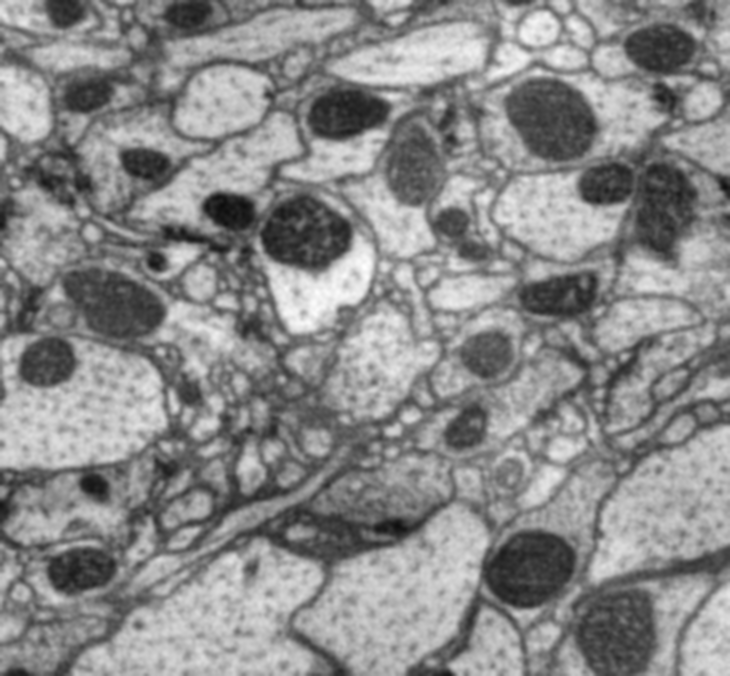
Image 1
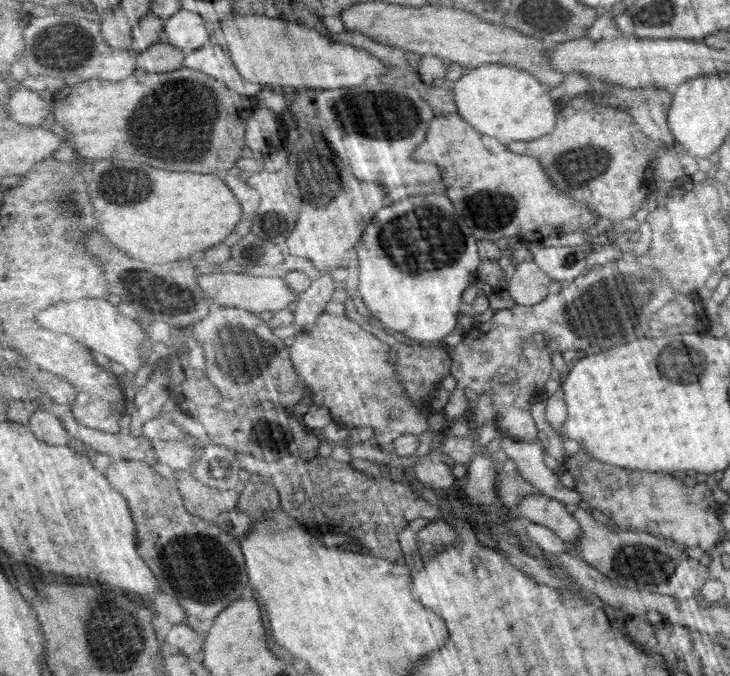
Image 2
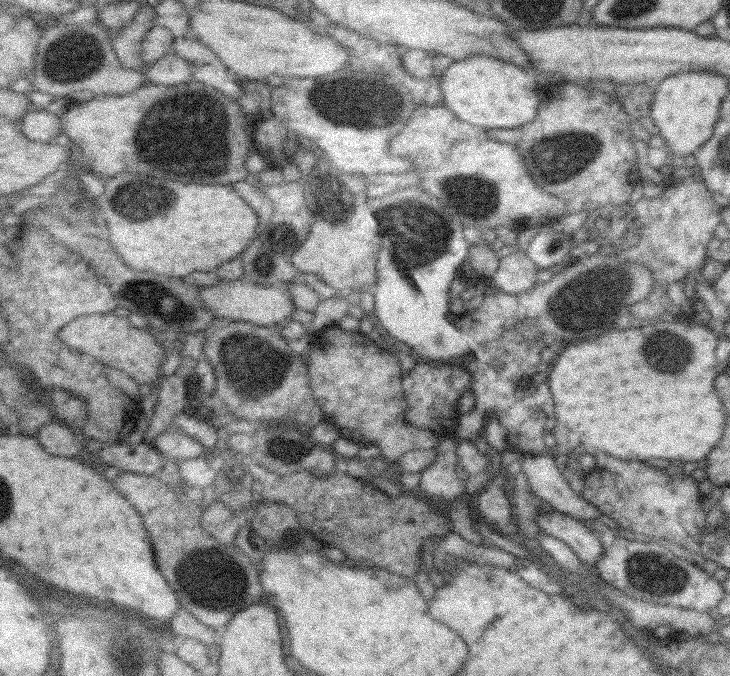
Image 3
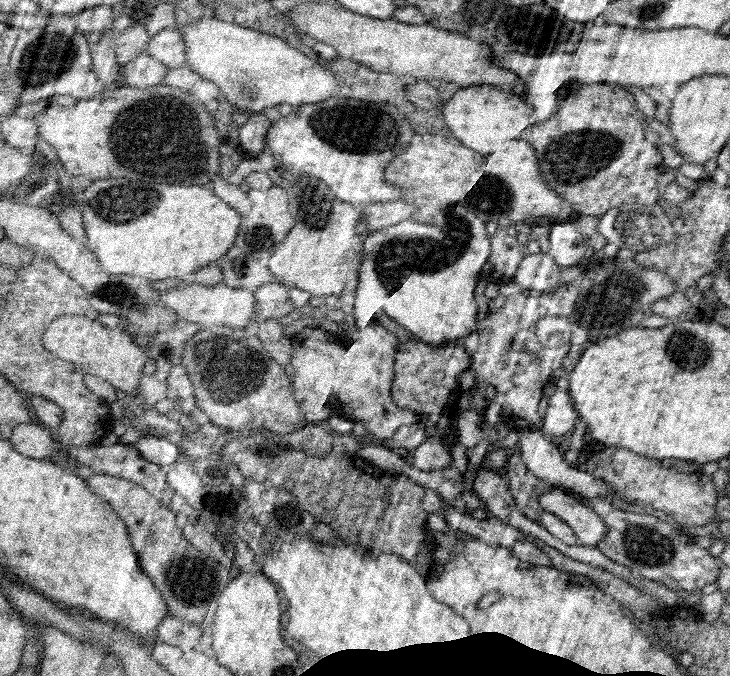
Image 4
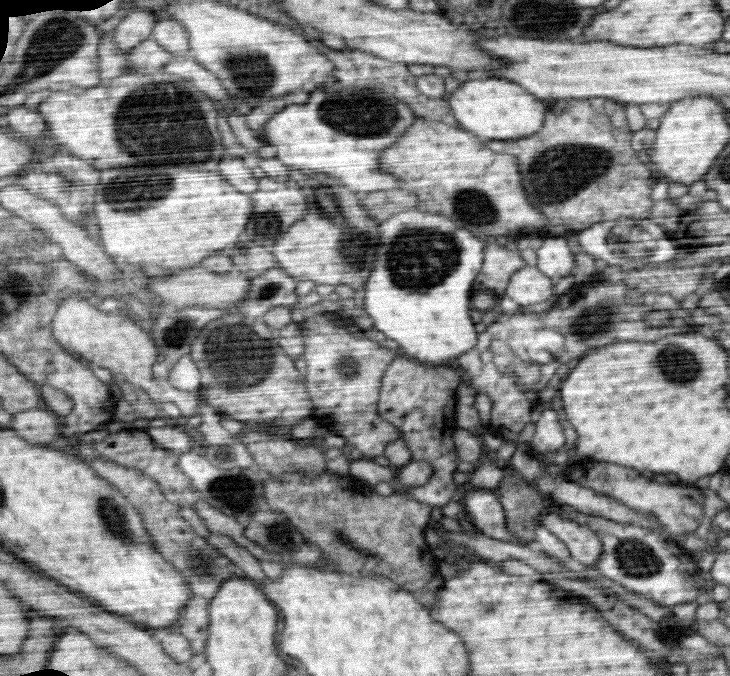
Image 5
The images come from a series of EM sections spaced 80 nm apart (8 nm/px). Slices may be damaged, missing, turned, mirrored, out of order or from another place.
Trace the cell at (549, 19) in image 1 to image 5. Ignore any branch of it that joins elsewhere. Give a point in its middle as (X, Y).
(170, 34)

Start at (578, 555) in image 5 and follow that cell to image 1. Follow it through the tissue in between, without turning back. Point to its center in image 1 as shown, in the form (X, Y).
(195, 505)

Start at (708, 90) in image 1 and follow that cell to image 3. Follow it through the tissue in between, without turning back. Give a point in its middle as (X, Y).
(39, 124)

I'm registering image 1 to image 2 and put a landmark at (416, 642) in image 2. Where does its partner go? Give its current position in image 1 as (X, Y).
(313, 642)

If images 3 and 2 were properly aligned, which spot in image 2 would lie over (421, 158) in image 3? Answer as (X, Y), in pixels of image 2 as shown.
(434, 170)

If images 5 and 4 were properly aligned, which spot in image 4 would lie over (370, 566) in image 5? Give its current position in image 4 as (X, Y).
(378, 552)

